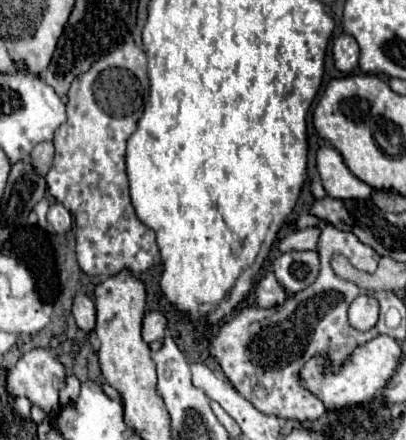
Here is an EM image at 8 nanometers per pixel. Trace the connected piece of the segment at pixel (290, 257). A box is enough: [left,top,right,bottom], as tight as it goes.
[273,252,319,296]

